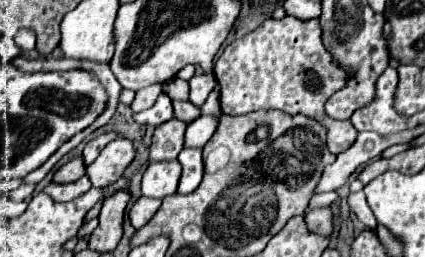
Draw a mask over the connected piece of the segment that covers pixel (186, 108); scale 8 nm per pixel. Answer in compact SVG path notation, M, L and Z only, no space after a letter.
M174 102L174 116L186 124L190 124L192 120L196 120L200 116L200 108L194 106L192 102Z

